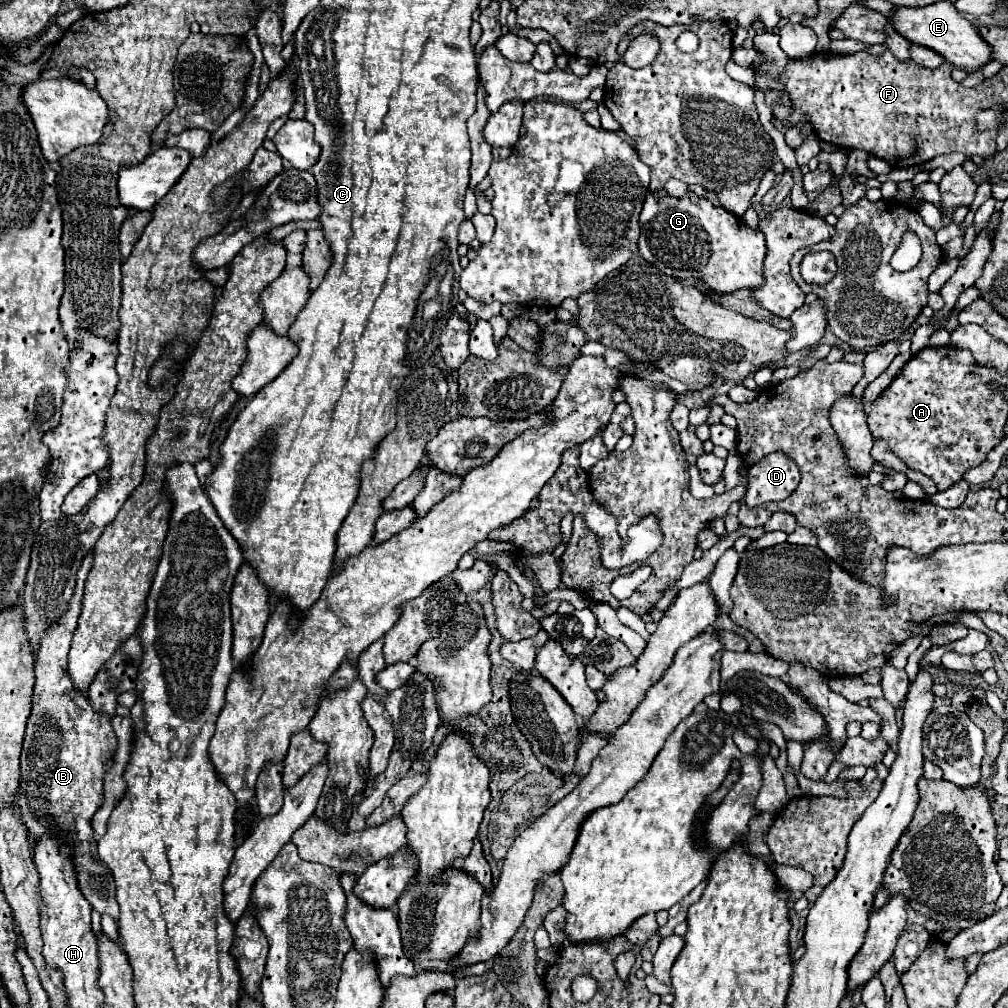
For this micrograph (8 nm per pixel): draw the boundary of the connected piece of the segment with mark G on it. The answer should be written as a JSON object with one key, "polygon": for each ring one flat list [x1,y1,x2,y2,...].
{"polygon":[[665,190,651,192,645,198,641,214,639,254,675,278,699,278,711,290,729,294,737,290,753,290,763,282,765,236,751,230,745,222,727,210,713,206,707,198,693,192,675,198]]}

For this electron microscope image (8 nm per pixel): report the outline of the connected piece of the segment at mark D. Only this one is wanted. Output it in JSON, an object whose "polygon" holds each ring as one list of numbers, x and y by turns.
{"polygon":[[773,452,749,468,745,504,761,506,765,502,785,500,789,494,793,494,797,484,799,484,797,464,789,456]]}

